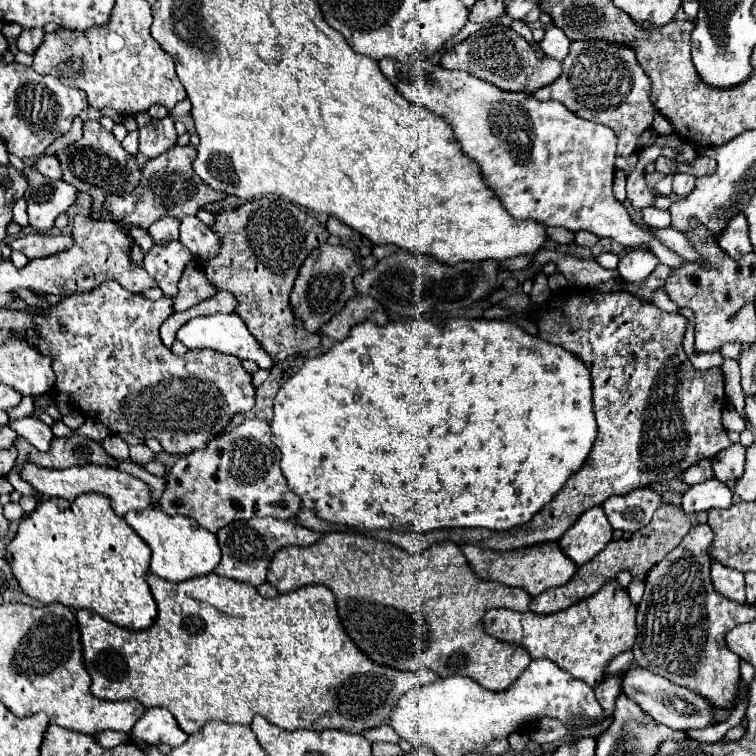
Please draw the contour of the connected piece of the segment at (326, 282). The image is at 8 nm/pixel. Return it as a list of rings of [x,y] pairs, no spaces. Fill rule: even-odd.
[[[322,244],[310,256],[304,260],[298,278],[294,282],[294,288],[290,292],[290,304],[296,312],[296,316],[304,322],[304,328],[310,332],[318,332],[322,324],[326,324],[334,314],[338,314],[344,304],[356,296],[356,288],[352,284],[352,278],[362,272],[360,264],[356,262],[354,254],[346,246],[332,246]]]

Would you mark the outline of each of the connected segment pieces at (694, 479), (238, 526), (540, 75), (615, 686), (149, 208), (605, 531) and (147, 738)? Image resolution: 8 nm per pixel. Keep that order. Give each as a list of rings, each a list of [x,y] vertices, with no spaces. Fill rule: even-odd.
[[[700,460],[698,464],[690,466],[686,472],[682,472],[682,482],[688,484],[688,486],[694,486],[694,484],[700,484],[704,480],[710,480],[712,478],[712,468],[710,468],[710,460]]]
[[[252,518],[252,520],[240,520],[234,524],[228,524],[216,532],[218,546],[222,550],[220,564],[214,568],[218,576],[246,582],[252,586],[260,586],[266,582],[268,564],[276,550],[284,546],[308,546],[314,544],[322,534],[310,532],[302,528],[296,520],[274,520],[274,518]]]
[[[488,26],[470,34],[464,42],[442,54],[440,66],[446,70],[468,72],[508,92],[526,92],[526,94],[534,94],[536,90],[552,84],[562,74],[560,60],[554,60],[550,56],[538,58],[532,44],[508,26]]]
[[[616,674],[616,676],[604,678],[604,680],[596,686],[596,696],[598,696],[598,702],[600,702],[602,710],[604,710],[602,716],[598,718],[598,722],[602,722],[602,720],[606,720],[606,718],[612,718],[616,698],[620,696],[620,680],[622,680],[622,674]]]
[[[174,144],[164,154],[156,156],[156,158],[150,158],[140,170],[142,172],[140,186],[134,188],[130,194],[124,194],[124,196],[116,196],[116,194],[106,196],[98,220],[114,222],[122,228],[122,232],[126,232],[130,236],[132,226],[148,230],[152,222],[156,222],[164,216],[174,216],[174,218],[180,220],[188,214],[196,214],[200,208],[204,208],[210,202],[222,200],[224,196],[220,192],[214,192],[212,188],[206,188],[206,184],[194,174],[194,170],[192,170],[194,150],[196,148],[190,146],[190,144],[188,146]]]
[[[602,508],[586,510],[576,524],[558,540],[560,550],[576,564],[582,566],[606,548],[612,540],[612,528]]]
[[[148,708],[144,716],[136,722],[132,736],[148,744],[170,744],[180,746],[186,740],[186,734],[178,728],[174,716],[166,708]]]

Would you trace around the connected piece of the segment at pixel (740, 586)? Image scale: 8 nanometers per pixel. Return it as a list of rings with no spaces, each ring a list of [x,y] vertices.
[[[714,562],[710,566],[710,578],[712,578],[714,590],[718,594],[722,594],[728,600],[740,602],[740,604],[744,602],[746,592],[744,592],[744,574],[742,572],[726,568],[726,566]]]

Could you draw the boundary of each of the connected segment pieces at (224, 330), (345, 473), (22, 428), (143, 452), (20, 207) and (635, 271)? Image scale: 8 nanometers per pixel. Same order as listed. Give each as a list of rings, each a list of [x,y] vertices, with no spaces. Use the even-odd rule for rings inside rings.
[[[214,314],[214,316],[194,318],[178,330],[178,338],[182,340],[182,344],[186,348],[212,348],[212,350],[232,354],[242,360],[254,360],[254,362],[258,362],[260,368],[272,368],[270,356],[266,356],[266,352],[262,352],[262,348],[258,348],[258,342],[250,336],[244,320],[238,314]]]
[[[450,318],[450,320],[406,320],[406,322],[390,322],[386,326],[376,326],[374,322],[366,320],[360,322],[356,326],[350,328],[350,334],[346,340],[336,342],[328,352],[308,358],[306,364],[292,376],[288,378],[282,388],[276,394],[274,400],[274,418],[272,418],[272,440],[274,444],[280,448],[282,452],[282,474],[288,480],[288,486],[294,494],[298,494],[304,502],[304,506],[312,508],[322,520],[326,522],[336,522],[336,524],[346,524],[352,528],[362,528],[362,530],[396,530],[396,532],[430,532],[430,530],[438,530],[438,528],[488,528],[488,530],[510,530],[518,524],[526,524],[544,504],[548,504],[566,484],[566,480],[578,472],[578,468],[582,468],[584,460],[588,458],[592,444],[596,440],[596,418],[594,418],[594,410],[592,410],[592,378],[590,378],[590,370],[582,364],[582,360],[578,360],[574,354],[566,352],[562,346],[554,346],[546,340],[542,340],[540,336],[532,336],[528,332],[524,332],[516,322],[498,322],[498,320],[468,320],[468,318]]]
[[[20,418],[10,422],[10,428],[24,438],[26,442],[30,442],[32,446],[36,446],[40,452],[46,452],[50,448],[50,440],[52,440],[52,430],[50,426],[46,426],[42,420],[38,418]]]
[[[146,444],[130,446],[130,456],[132,456],[134,462],[140,462],[140,464],[146,464],[146,462],[150,462],[150,460],[156,458],[156,454]]]
[[[20,198],[16,204],[14,204],[14,220],[26,228],[28,226],[28,214],[26,214],[26,198]]]
[[[634,250],[620,259],[617,270],[622,280],[638,284],[650,276],[658,263],[658,258],[651,251]]]

